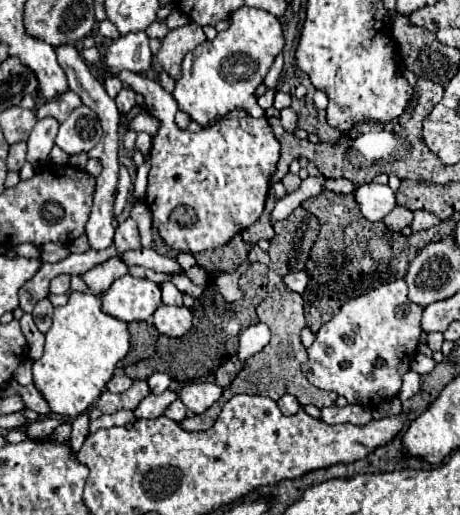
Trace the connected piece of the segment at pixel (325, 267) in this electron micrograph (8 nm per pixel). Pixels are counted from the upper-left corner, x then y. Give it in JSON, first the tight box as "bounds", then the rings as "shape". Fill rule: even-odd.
{"bounds":[302,191,386,333],"shape":[[[322,191],[320,195],[306,199],[302,207],[308,213],[316,215],[320,223],[318,239],[310,251],[310,257],[304,269],[310,277],[310,283],[308,283],[308,289],[302,293],[308,329],[316,333],[334,315],[336,305],[340,309],[348,299],[358,297],[360,293],[374,289],[376,285],[382,283],[374,279],[376,277],[374,273],[368,273],[368,265],[372,261],[368,261],[368,253],[364,251],[366,251],[370,237],[378,233],[386,233],[386,225],[382,221],[370,223],[366,217],[362,217],[354,195]]]}

